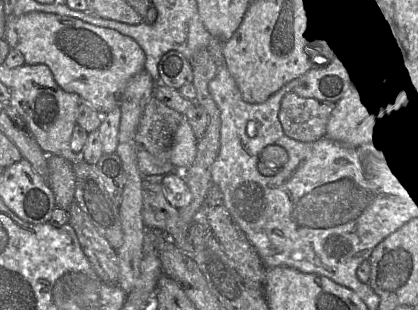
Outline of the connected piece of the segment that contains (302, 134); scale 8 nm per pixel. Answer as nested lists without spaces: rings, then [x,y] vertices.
[[[294,90],[287,92],[281,101],[279,120],[284,134],[302,142],[313,142],[325,137],[328,120],[337,102],[302,97]]]

